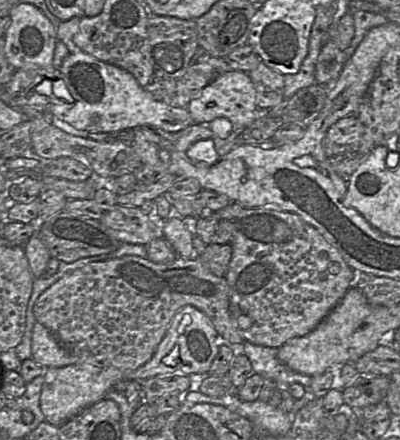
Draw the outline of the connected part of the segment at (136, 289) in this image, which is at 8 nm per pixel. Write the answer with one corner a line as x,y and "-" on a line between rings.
125,255
111,260
92,262
66,274
46,289
35,302
33,312
36,321
44,325
57,338
60,344
75,359
75,363
90,364
99,368
114,367
120,370
136,370
151,359
157,349
157,346
163,339
174,315
179,309
186,305
196,307
210,318
222,342
231,345
239,345
244,342
234,328
232,322
232,316
230,313
230,288
226,278
219,277
212,273
199,258
185,259
177,257
171,263
155,263
150,261
148,258
142,258
136,255

